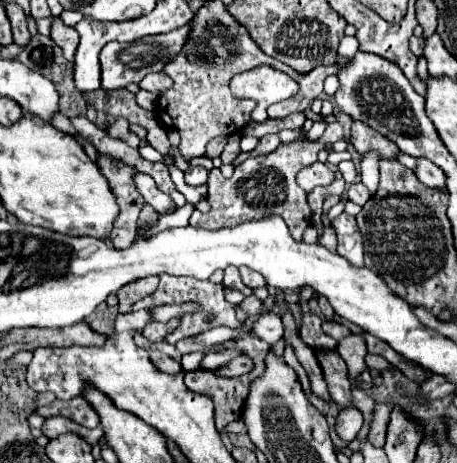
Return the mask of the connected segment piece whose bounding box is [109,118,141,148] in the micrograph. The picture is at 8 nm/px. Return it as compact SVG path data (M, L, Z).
M119 118L119 120L109 128L109 134L111 134L113 138L119 138L119 140L127 142L131 148L139 148L141 140L129 132L129 122L125 122L125 120L127 120L127 118Z

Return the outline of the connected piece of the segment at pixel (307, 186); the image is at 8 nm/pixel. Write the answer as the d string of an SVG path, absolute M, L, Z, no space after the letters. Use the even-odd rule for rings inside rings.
M315 162L305 170L301 170L301 174L297 174L297 184L307 192L311 192L317 186L329 186L333 180L335 180L335 174L321 162Z

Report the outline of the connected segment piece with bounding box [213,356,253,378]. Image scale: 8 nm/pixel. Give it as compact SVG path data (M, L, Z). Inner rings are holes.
M237 356L237 358L233 358L229 364L225 364L225 366L217 368L217 370L213 370L213 372L215 372L215 376L231 378L231 376L245 374L245 372L249 372L251 368L253 368L253 364L251 364L251 360L249 360L247 356Z

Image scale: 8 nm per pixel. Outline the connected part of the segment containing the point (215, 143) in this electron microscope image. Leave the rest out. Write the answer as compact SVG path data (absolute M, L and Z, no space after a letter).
M213 138L213 140L207 144L207 156L209 156L209 158L221 156L225 144L227 144L227 138Z

